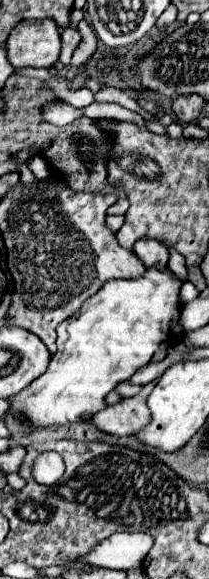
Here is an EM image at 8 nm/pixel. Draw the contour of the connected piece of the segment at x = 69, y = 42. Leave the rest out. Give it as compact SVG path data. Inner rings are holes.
M65 27L65 29L61 29L61 43L63 43L63 49L61 49L61 57L59 57L59 61L63 63L63 65L69 65L69 61L71 61L71 55L73 55L73 51L75 51L75 45L79 43L79 33L75 31L75 29L71 29L71 27Z

